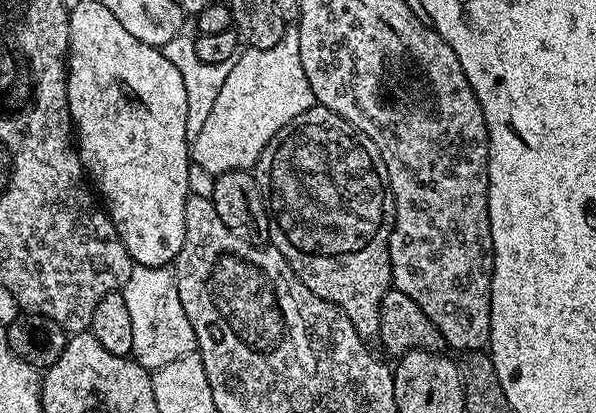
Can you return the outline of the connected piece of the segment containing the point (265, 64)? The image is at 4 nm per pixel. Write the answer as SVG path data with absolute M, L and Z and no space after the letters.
M285 31L282 39L274 43L274 47L265 49L245 48L244 54L226 76L226 81L218 93L218 99L207 116L204 135L214 135L220 131L236 129L238 135L238 149L248 153L248 161L255 166L262 155L266 143L290 123L306 108L310 94L306 88L302 59L298 47L299 32Z

